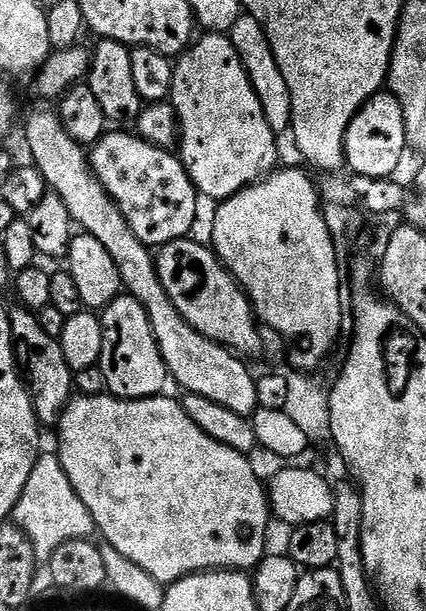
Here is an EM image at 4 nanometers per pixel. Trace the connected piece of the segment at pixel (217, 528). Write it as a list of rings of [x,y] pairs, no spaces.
[[[83,395],[73,396],[72,400],[68,402],[68,406],[60,414],[58,422],[58,430],[60,429],[60,449],[58,448],[58,456],[62,467],[66,471],[66,475],[70,475],[70,483],[74,487],[74,491],[78,491],[78,499],[82,499],[82,503],[86,503],[86,507],[90,511],[90,515],[94,519],[97,530],[102,534],[104,532],[103,540],[107,544],[112,545],[119,553],[126,555],[126,559],[130,559],[130,563],[138,563],[138,567],[142,567],[142,571],[146,571],[153,579],[159,581],[161,585],[167,587],[174,581],[181,581],[183,577],[189,577],[191,573],[207,573],[217,569],[234,569],[237,571],[252,571],[259,565],[262,558],[266,555],[264,549],[268,545],[268,521],[270,522],[270,506],[268,503],[268,494],[266,492],[265,482],[260,482],[260,477],[256,474],[256,469],[251,465],[249,458],[243,453],[234,451],[230,447],[226,447],[222,443],[218,443],[214,439],[210,439],[210,435],[206,435],[202,431],[202,427],[198,427],[198,423],[194,423],[194,419],[190,419],[190,415],[186,415],[183,404],[179,400],[176,401],[169,395],[161,395],[158,397],[143,397],[137,401],[127,401],[124,397],[113,397],[105,395],[102,397],[85,397]]]

